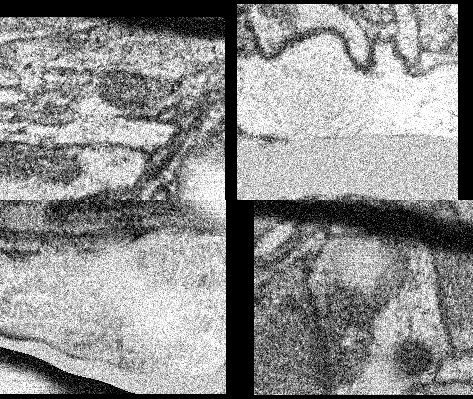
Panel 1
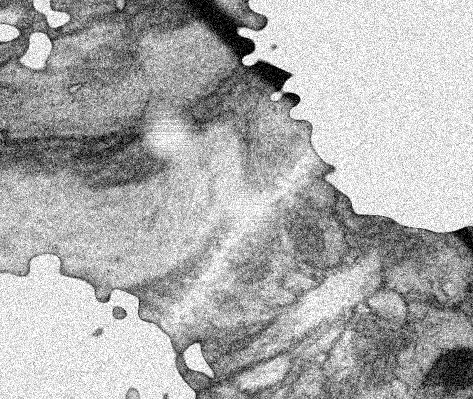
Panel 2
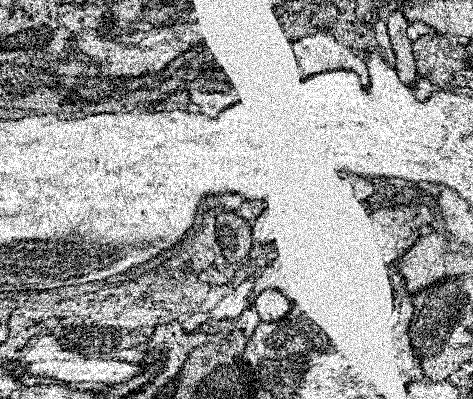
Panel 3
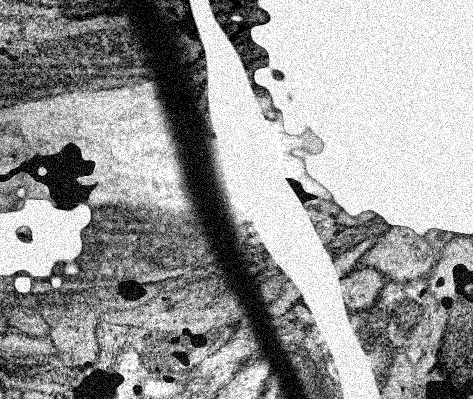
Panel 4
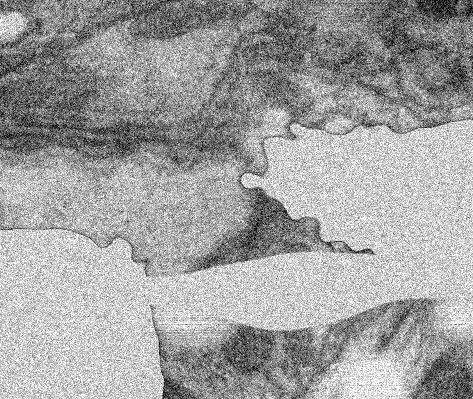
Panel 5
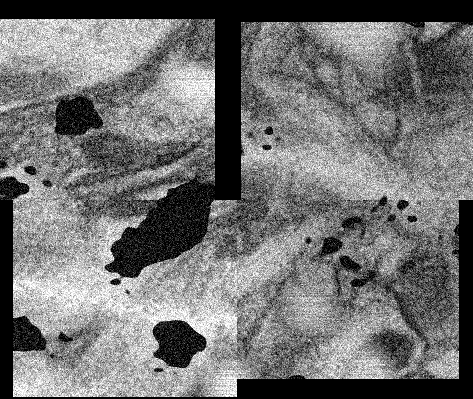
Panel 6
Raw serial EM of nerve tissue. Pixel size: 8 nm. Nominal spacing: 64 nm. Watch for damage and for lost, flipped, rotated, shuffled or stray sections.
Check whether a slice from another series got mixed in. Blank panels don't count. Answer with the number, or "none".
none

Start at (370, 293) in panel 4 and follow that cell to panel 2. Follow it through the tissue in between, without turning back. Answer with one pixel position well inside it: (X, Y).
(391, 306)

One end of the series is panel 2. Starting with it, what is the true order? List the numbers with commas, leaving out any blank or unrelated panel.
2, 6, 5, 1, 3, 4

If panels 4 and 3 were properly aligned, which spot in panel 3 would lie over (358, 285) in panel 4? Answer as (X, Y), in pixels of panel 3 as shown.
(270, 296)

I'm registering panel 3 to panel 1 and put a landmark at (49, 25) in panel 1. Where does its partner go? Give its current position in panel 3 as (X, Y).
(13, 285)

